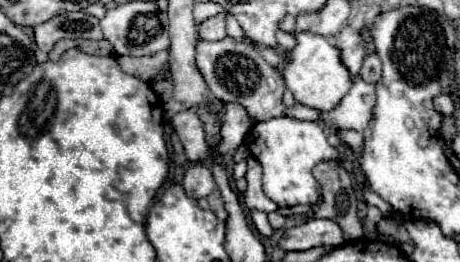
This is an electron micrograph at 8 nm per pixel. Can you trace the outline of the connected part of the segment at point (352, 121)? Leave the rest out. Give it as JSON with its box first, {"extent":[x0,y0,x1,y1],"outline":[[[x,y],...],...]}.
{"extent":[320,77,376,131],"outline":[[[354,77],[354,85],[346,93],[342,103],[334,111],[320,115],[320,123],[324,123],[332,131],[340,129],[364,131],[372,119],[374,103],[376,103],[374,85],[362,81],[360,77]]]}

